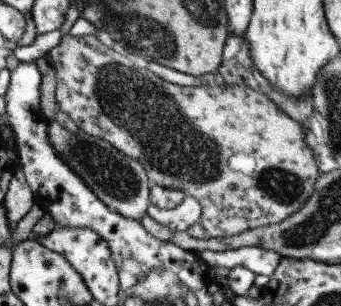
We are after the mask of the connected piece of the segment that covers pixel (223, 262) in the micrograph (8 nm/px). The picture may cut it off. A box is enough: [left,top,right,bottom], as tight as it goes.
[198,245,282,276]

